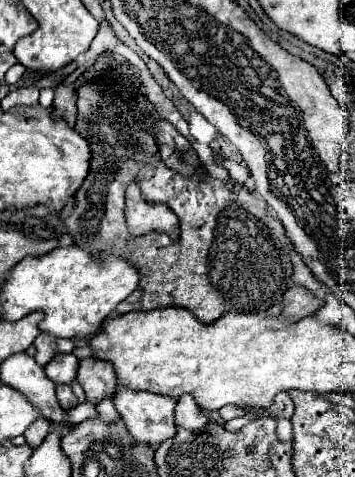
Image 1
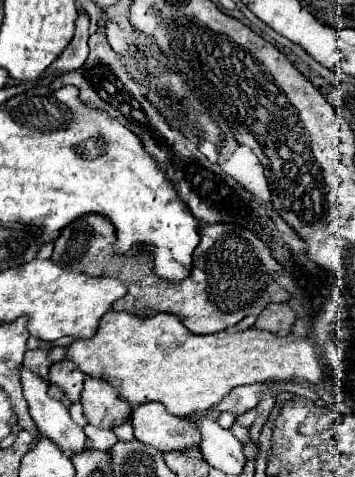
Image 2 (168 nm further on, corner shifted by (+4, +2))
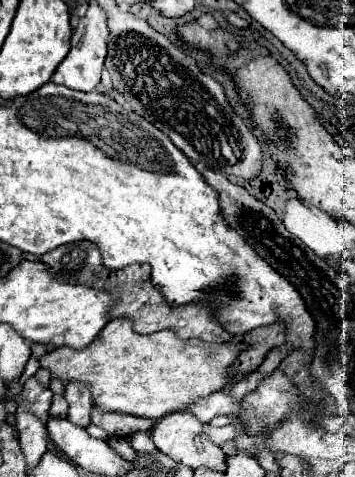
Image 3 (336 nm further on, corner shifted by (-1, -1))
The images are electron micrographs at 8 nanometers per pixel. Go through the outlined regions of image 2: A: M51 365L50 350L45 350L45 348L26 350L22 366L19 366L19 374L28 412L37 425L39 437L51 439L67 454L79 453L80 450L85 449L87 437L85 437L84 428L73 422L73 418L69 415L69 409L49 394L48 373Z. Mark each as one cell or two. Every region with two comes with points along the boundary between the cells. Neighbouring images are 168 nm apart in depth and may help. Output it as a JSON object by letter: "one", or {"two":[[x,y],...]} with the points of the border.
{"A":{"two":[[22,366],[25,365],[47,379]]}}

